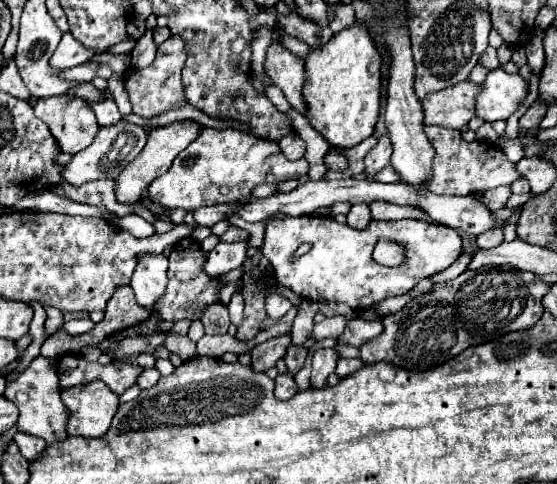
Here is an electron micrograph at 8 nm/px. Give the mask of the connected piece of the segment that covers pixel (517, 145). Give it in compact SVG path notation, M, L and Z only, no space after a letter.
M520 137L506 141L504 153L508 155L508 159L512 159L512 163L518 163L524 157L524 145L520 143Z

